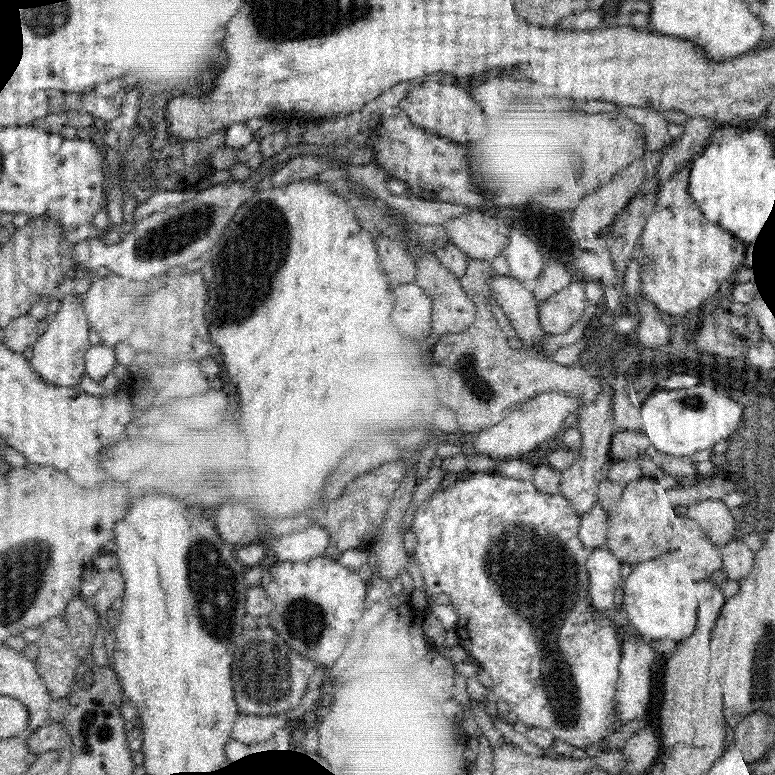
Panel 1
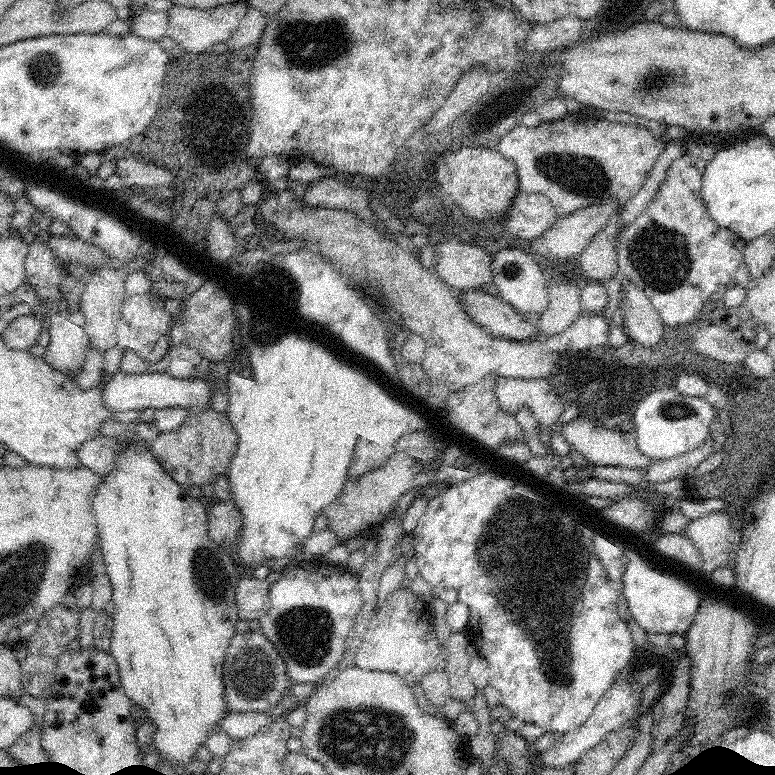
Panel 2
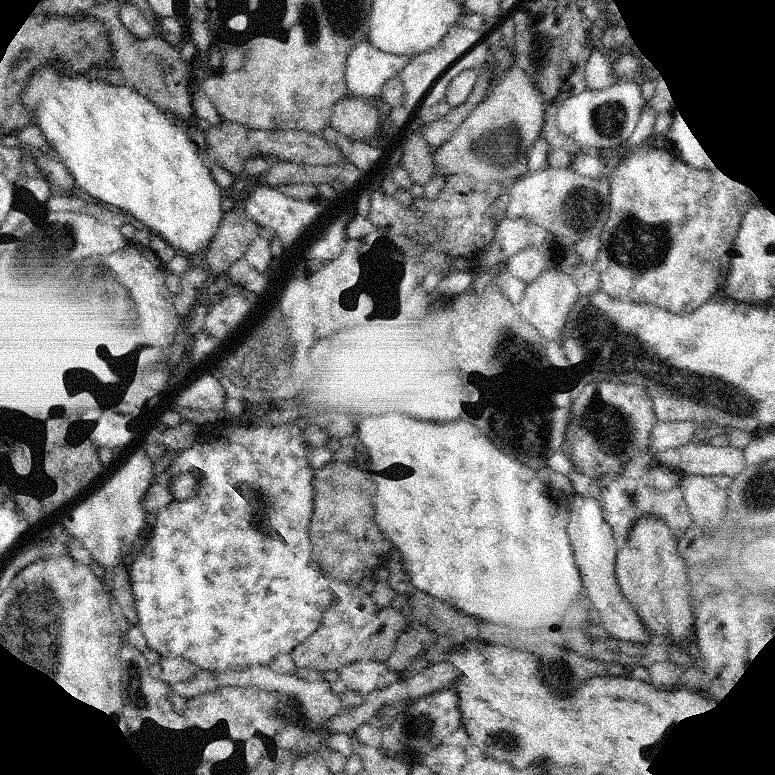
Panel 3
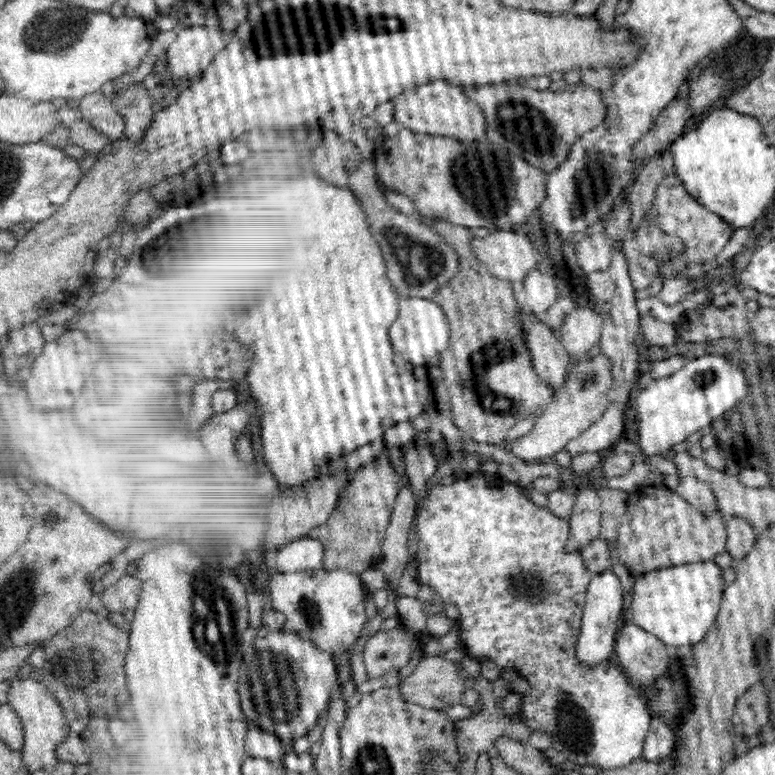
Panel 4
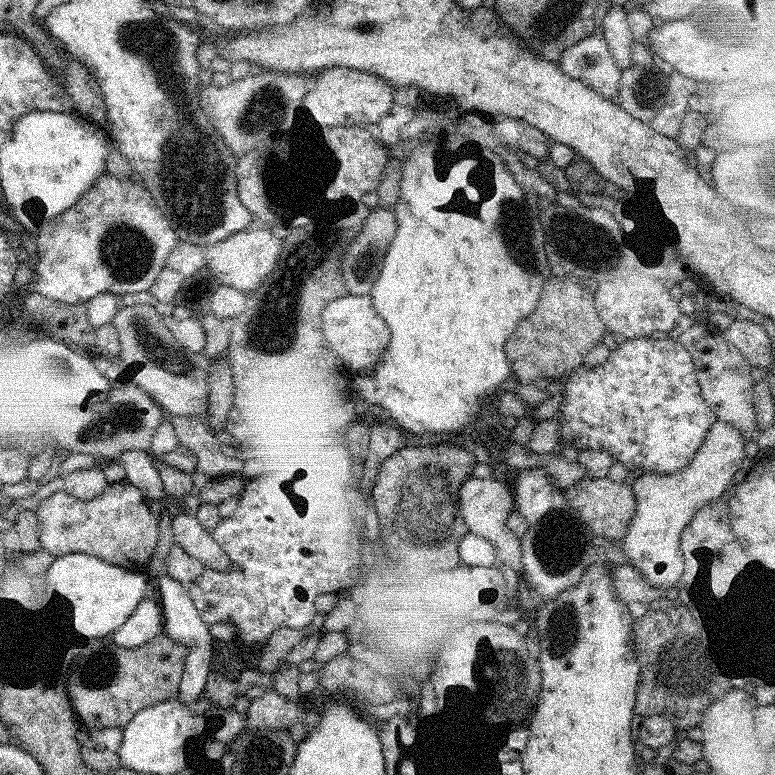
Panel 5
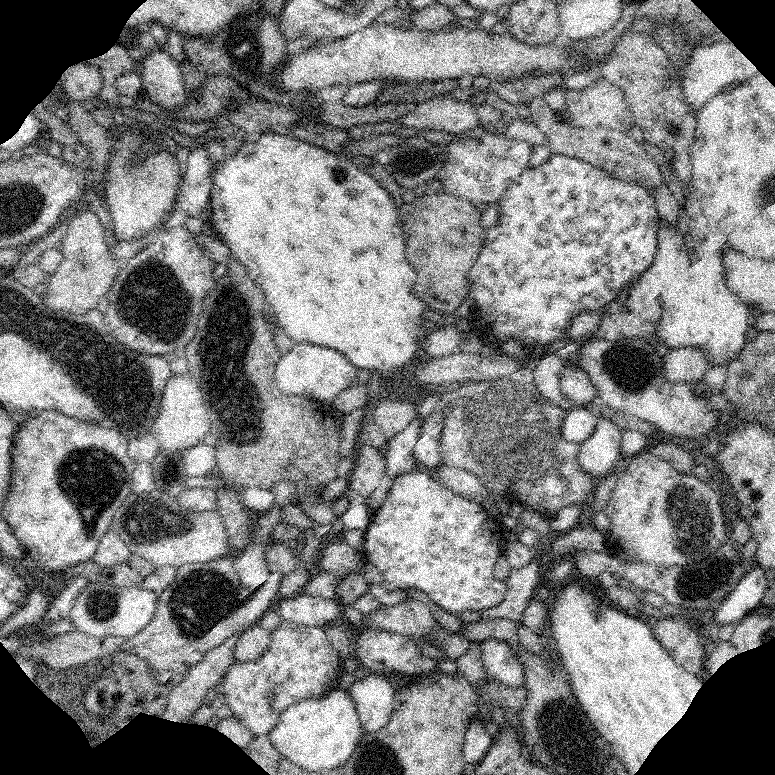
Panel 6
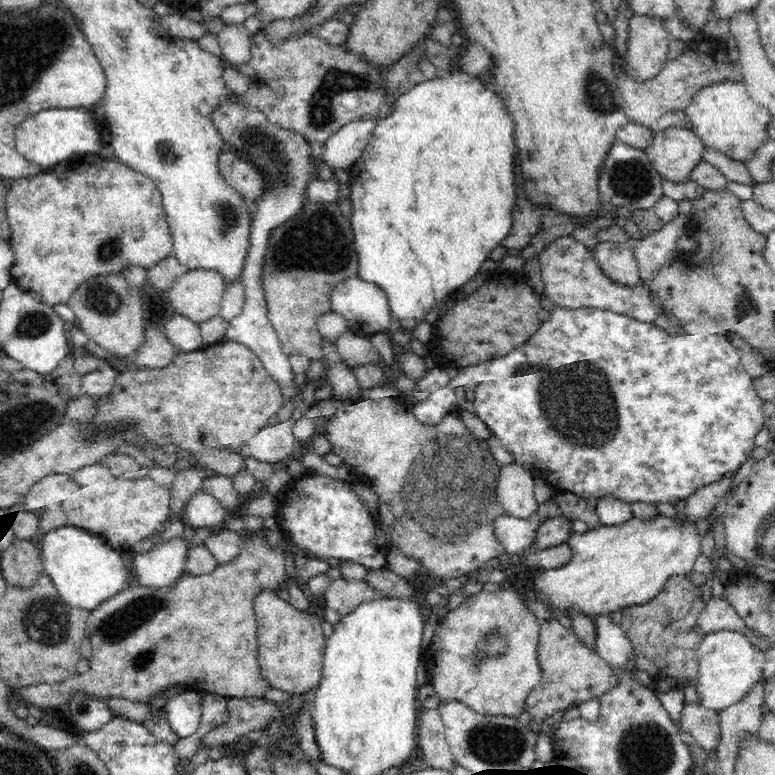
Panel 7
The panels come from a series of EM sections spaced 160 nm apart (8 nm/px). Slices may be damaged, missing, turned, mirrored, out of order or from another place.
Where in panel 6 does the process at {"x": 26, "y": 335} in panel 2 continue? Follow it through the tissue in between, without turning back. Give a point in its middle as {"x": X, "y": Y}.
{"x": 602, "y": 104}

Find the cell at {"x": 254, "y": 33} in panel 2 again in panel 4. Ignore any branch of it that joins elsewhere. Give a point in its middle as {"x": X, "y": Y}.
{"x": 192, "y": 51}

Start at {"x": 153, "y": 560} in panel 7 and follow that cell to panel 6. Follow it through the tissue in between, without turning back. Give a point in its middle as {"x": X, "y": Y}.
{"x": 375, "y": 696}

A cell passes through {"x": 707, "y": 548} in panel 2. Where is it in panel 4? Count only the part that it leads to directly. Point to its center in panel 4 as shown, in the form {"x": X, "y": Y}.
{"x": 695, "y": 492}

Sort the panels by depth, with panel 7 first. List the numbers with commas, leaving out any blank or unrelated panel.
7, 3, 6, 5, 4, 1, 2

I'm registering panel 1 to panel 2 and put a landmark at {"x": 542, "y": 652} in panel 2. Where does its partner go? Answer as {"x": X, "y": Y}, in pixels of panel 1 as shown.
{"x": 541, "y": 661}

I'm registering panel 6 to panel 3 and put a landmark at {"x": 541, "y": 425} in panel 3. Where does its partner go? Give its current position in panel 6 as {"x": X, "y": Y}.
{"x": 215, "y": 313}

